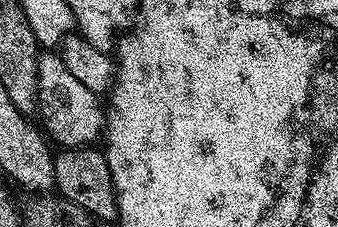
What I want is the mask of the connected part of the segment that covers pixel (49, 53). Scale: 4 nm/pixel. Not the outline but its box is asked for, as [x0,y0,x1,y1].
[36,50,104,149]

